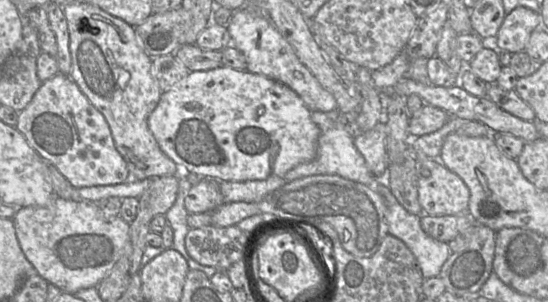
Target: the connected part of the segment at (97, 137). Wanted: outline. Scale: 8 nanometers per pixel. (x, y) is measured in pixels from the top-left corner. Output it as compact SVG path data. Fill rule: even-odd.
M61 73L41 83L27 107L19 113L16 129L31 148L57 170L76 189L124 183L129 168L116 149L110 127L80 88Z

